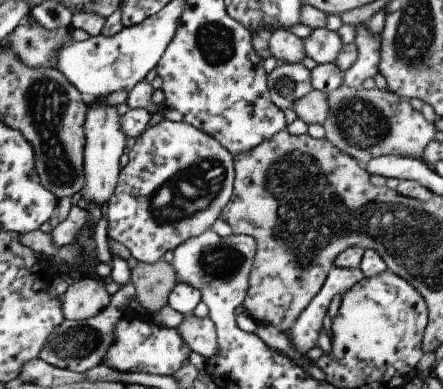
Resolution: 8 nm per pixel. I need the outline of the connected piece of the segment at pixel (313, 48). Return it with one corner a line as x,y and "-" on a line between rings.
325,27
314,28
310,36
303,39
306,56
318,64
334,64
343,44
335,31

